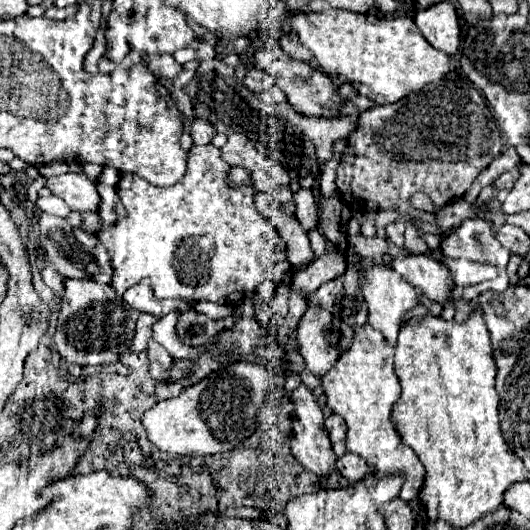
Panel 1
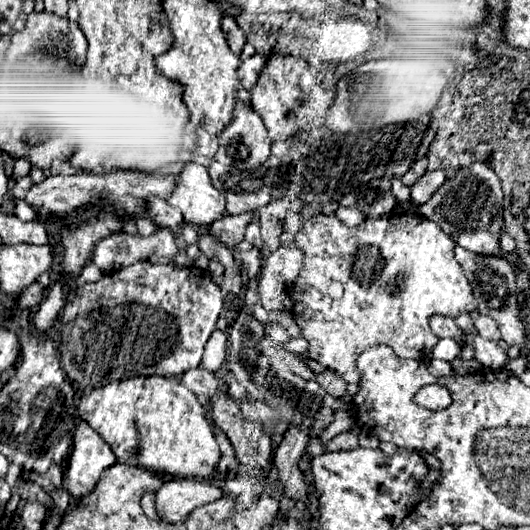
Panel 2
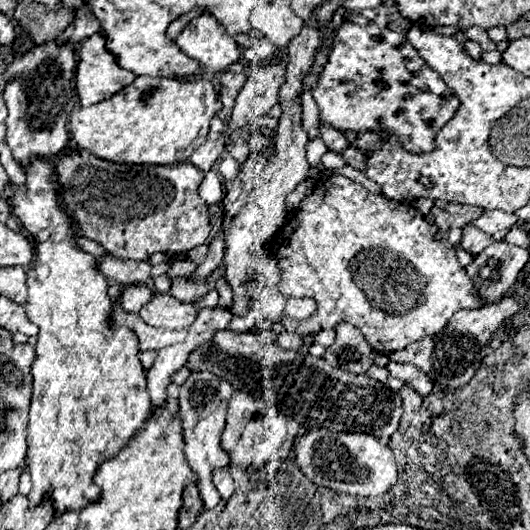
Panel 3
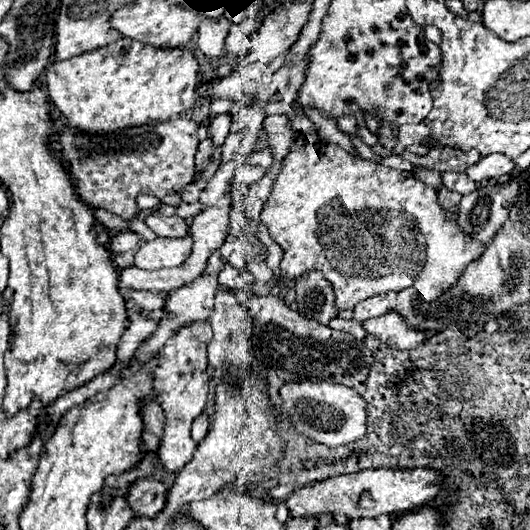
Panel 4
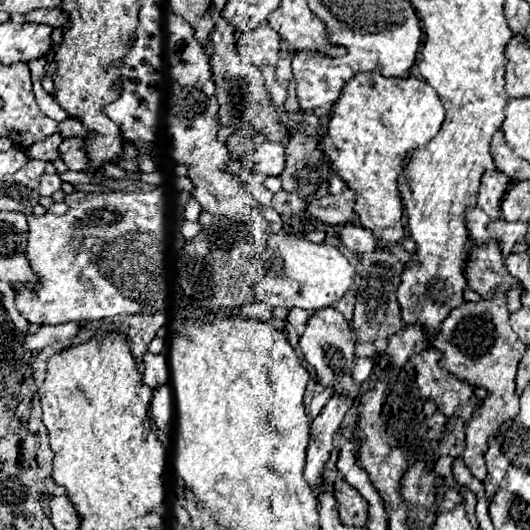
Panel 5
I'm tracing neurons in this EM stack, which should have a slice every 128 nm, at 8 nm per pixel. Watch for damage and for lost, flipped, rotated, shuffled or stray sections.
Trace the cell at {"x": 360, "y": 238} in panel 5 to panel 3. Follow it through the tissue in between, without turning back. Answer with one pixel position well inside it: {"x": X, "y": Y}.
{"x": 133, "y": 298}

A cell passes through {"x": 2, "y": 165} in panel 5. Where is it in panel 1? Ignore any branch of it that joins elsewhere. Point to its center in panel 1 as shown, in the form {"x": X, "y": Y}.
{"x": 80, "y": 194}

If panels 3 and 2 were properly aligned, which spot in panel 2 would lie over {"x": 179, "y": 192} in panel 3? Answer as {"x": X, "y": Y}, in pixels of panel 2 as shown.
{"x": 192, "y": 339}

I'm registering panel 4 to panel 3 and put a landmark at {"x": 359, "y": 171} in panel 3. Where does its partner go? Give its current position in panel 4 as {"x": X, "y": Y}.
{"x": 354, "y": 132}

